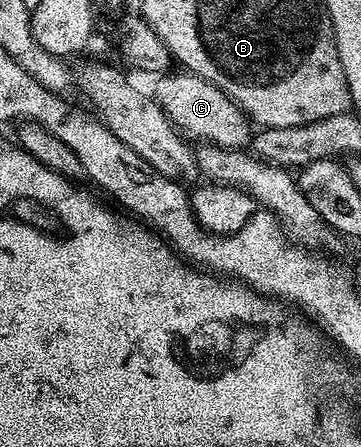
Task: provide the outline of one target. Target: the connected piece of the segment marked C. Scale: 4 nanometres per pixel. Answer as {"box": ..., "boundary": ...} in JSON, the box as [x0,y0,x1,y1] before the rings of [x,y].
{"box":[153,70,253,149],"boundary":[[[186,70],[168,71],[155,84],[153,99],[184,137],[199,140],[217,148],[246,149],[253,135],[250,118],[217,86]]]}

